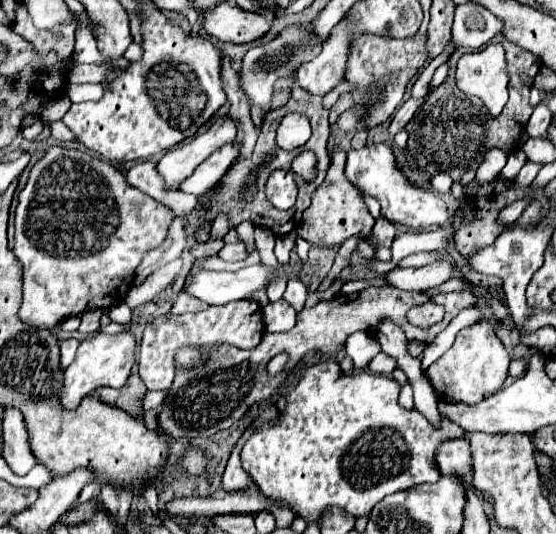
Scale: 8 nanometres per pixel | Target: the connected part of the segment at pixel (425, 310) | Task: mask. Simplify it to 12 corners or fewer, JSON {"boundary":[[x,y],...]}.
{"boundary":[[436,303],[412,307],[412,325],[430,327],[442,321],[444,309]]}

